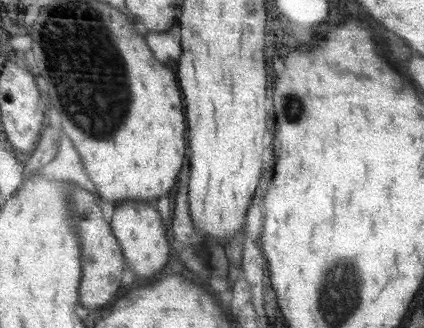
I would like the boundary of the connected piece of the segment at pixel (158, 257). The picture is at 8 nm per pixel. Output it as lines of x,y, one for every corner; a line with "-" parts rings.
128,200
126,204
118,204
114,206
112,226
114,226
114,234
122,244
122,250
126,252
128,266
134,268
140,278
152,278
168,264
172,252
168,242
168,226
164,214
156,208
156,204
138,202
138,200

